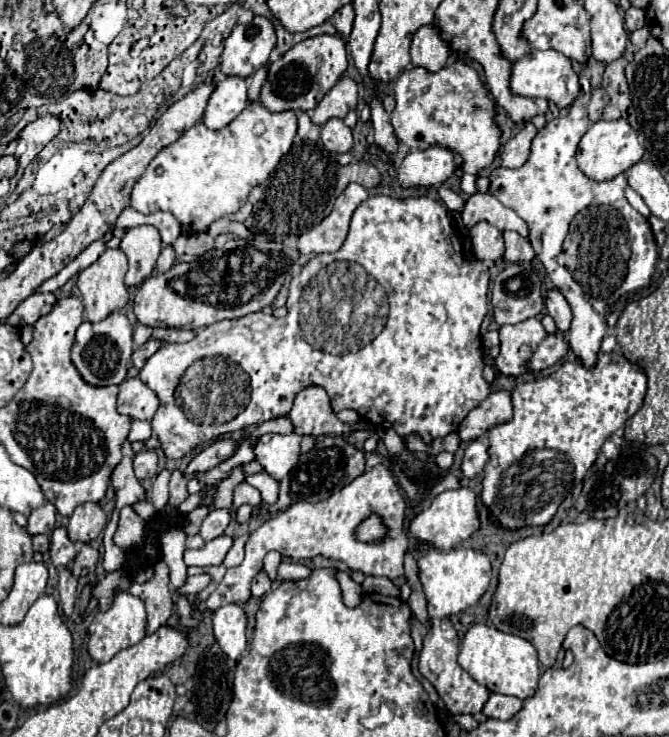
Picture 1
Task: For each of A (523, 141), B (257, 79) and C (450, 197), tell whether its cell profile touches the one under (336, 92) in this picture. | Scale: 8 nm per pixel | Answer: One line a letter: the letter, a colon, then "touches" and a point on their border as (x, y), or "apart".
A: apart
B: apart
C: apart

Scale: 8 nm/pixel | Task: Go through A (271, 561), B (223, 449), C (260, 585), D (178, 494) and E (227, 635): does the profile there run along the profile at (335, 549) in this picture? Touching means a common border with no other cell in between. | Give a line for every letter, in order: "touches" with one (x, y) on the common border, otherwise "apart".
A: touches (267, 553)
B: apart
C: touches (251, 581)
D: apart
E: touches (228, 603)

